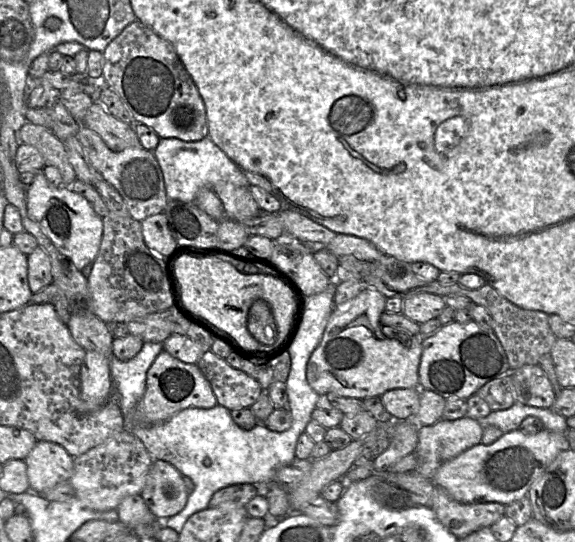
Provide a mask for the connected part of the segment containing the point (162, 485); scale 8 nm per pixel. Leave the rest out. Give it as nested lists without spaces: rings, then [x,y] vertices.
[[[160,459],[153,461],[140,495],[163,522],[182,511],[189,497],[180,471]]]

